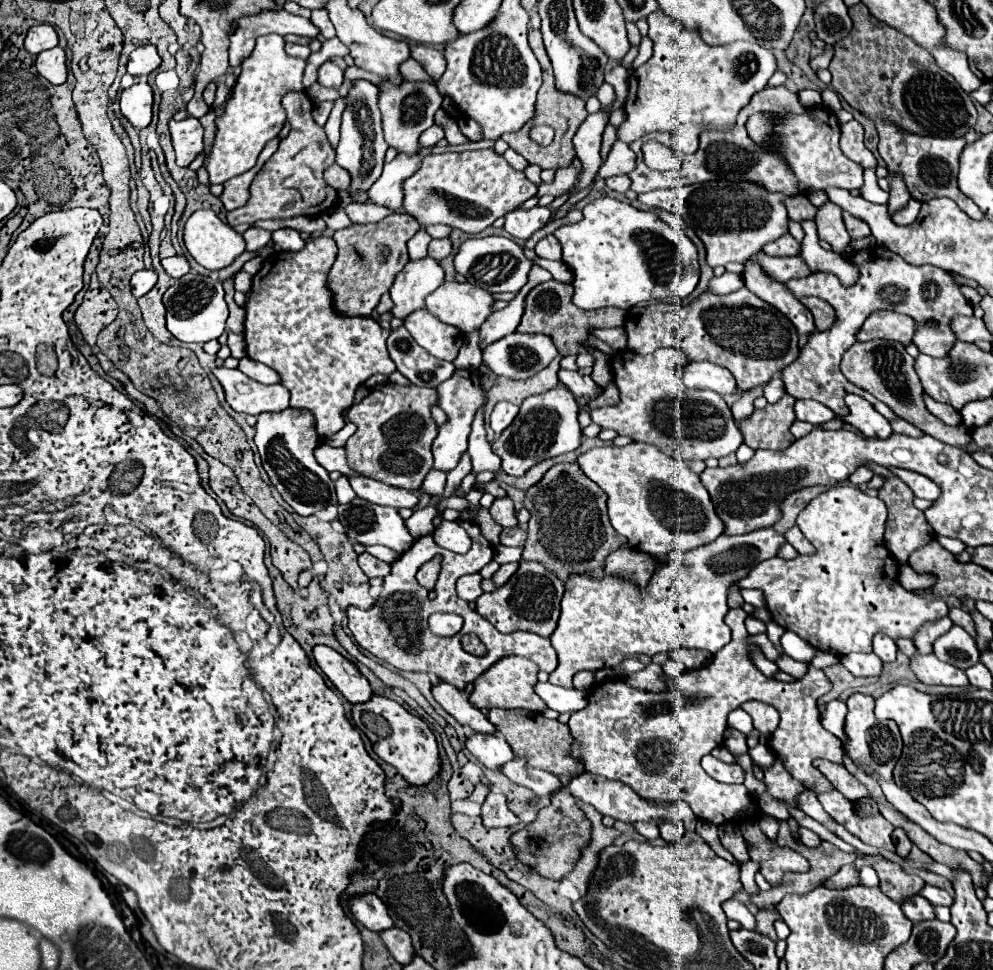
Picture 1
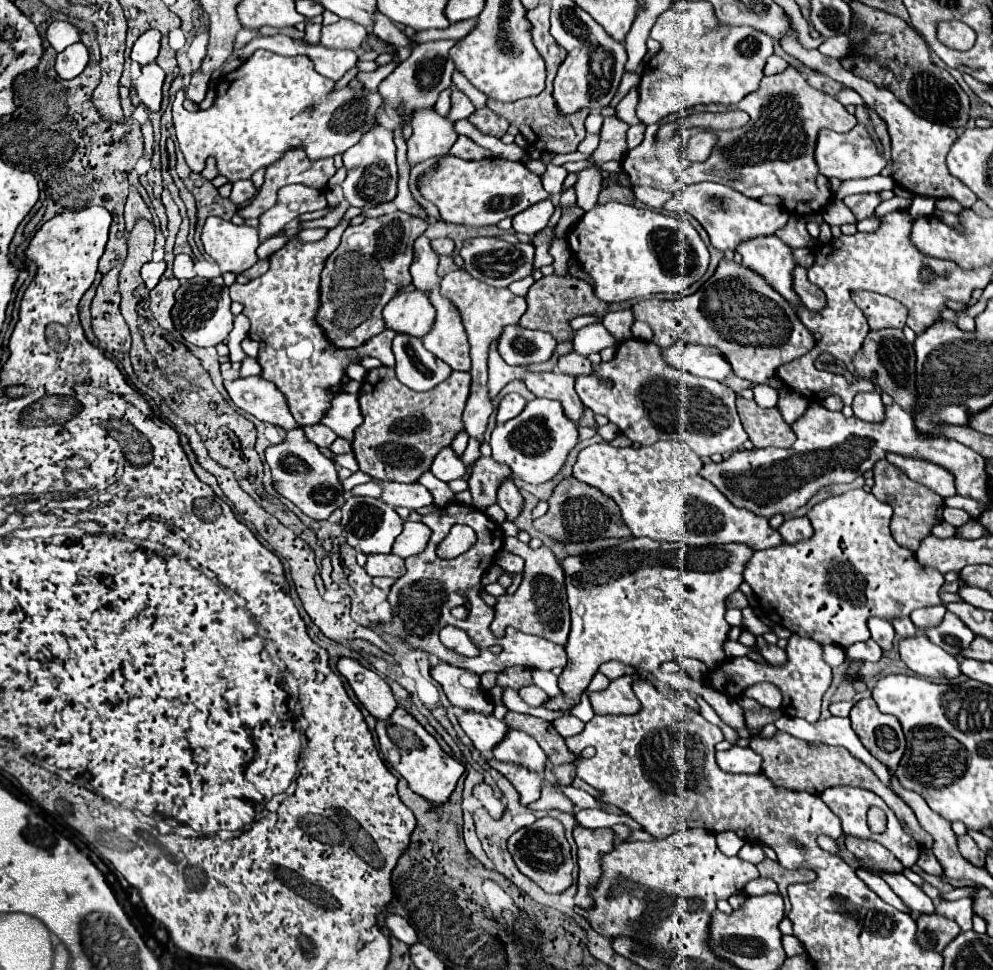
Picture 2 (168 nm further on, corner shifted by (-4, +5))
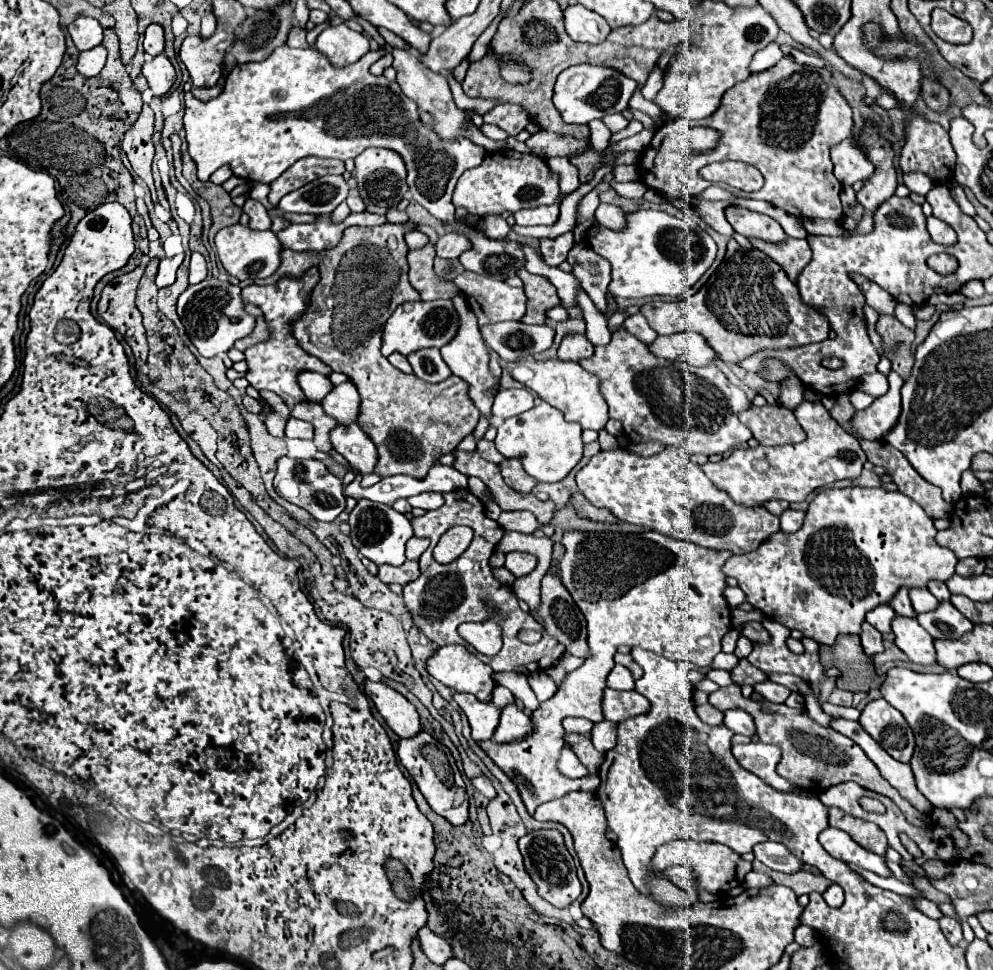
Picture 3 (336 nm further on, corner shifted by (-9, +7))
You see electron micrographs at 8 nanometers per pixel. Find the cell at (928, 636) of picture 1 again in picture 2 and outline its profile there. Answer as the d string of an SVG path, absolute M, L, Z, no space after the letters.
M945 605L927 607L927 609L915 609L915 611L911 613L911 621L915 623L917 631L925 631L927 627L935 627L935 623L941 623L945 613L947 613Z

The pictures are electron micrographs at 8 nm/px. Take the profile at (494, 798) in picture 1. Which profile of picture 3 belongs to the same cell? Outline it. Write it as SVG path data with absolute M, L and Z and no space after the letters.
M480 775L480 777L472 779L472 785L474 785L482 795L486 795L488 799L494 799L494 797L496 797L496 789L492 787L492 783L490 783L490 779L488 779L486 775Z

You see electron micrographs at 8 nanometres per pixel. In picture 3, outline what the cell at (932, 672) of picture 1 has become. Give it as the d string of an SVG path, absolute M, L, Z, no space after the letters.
M894 617L892 633L896 647L904 651L912 663L920 663L920 665L936 663L932 637L926 633L926 629L922 629L916 617Z

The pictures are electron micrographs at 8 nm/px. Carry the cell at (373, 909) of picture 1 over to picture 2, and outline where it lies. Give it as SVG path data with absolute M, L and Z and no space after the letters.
M387 913L387 915L385 915L385 925L389 927L389 931L391 931L399 941L403 941L403 943L407 943L407 945L413 945L413 943L419 941L417 935L415 935L415 929L413 929L403 917L399 917L399 915L395 915L395 913Z

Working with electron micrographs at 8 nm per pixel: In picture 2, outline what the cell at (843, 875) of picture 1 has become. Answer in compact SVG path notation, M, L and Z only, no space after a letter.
M857 871L857 875L859 875L859 879L863 879L885 903L889 903L889 905L893 905L895 909L901 909L901 911L909 911L907 907L905 907L905 903L891 891L891 887L879 877L879 875L875 875L875 873L865 873L865 871Z

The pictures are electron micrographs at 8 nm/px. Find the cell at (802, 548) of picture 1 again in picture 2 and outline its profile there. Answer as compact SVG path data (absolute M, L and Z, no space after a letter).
M793 517L793 519L787 519L779 527L779 533L781 533L785 543L797 543L803 539L811 539L813 527L811 527L811 521L807 517Z

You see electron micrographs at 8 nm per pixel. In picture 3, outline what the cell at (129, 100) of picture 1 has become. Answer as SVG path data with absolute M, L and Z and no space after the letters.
M160 53L154 59L146 61L142 71L144 71L144 77L148 79L148 85L154 91L154 95L168 93L172 83L174 83L174 77L176 77L174 67L172 67L170 59L164 53Z

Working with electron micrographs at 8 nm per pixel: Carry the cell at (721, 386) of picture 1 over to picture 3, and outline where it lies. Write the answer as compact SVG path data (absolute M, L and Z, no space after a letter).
M694 331L672 333L666 337L656 337L650 345L650 353L670 361L682 361L694 367L706 367L716 363L716 353L708 347L706 339Z

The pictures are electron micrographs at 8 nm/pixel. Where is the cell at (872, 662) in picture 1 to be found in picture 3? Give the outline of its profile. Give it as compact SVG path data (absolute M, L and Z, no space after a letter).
M864 621L862 625L862 633L860 633L860 639L862 639L862 647L866 651L866 655L876 655L880 653L884 647L882 647L882 635Z

